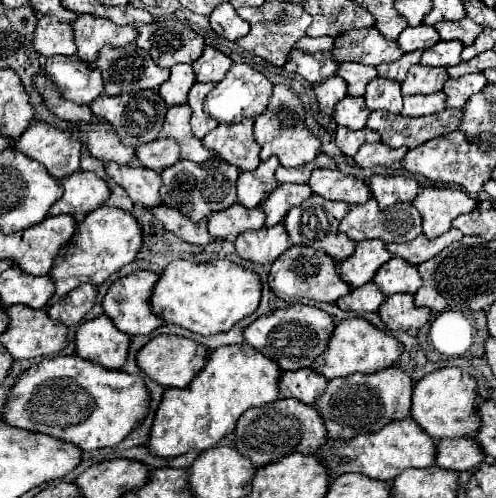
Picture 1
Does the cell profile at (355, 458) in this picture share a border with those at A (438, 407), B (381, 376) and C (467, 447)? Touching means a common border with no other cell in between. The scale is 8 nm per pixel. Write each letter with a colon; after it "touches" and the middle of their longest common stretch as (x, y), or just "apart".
A: touches (422, 429)
B: touches (367, 433)
C: touches (435, 452)

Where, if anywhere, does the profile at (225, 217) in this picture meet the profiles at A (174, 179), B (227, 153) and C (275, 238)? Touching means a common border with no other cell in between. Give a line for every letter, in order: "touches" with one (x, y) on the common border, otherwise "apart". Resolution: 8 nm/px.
A: touches (221, 209)
B: apart
C: touches (248, 231)

